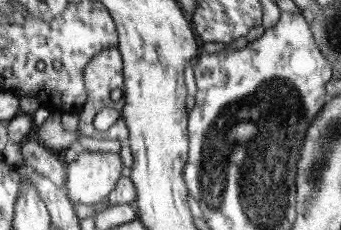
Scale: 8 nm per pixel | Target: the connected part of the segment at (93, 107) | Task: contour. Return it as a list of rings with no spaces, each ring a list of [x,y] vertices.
[[[112,47],[109,50],[100,51],[92,62],[84,68],[84,83],[88,89],[88,101],[87,105],[83,107],[83,110],[79,113],[78,129],[84,135],[94,137],[95,139],[113,139],[117,141],[127,141],[129,139],[128,126],[126,120],[120,116],[114,124],[112,124],[106,131],[99,131],[93,126],[93,119],[95,115],[105,109],[105,107],[111,107],[111,109],[117,109],[120,113],[123,111],[123,107],[127,103],[125,95],[124,84],[124,61],[121,52]]]

